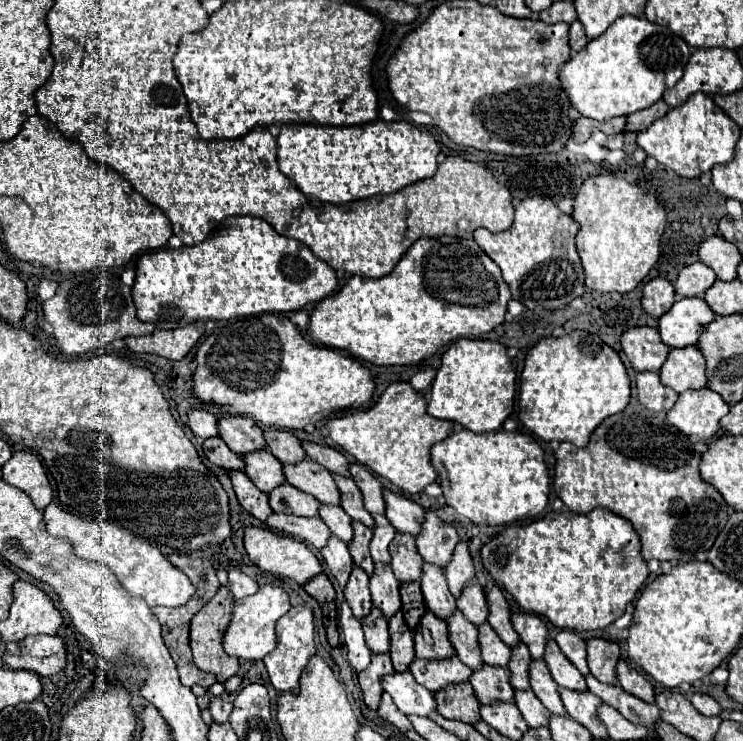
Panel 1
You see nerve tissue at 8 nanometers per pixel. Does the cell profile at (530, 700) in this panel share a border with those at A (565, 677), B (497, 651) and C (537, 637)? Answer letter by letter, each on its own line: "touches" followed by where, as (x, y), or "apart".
A: apart
B: apart
C: apart

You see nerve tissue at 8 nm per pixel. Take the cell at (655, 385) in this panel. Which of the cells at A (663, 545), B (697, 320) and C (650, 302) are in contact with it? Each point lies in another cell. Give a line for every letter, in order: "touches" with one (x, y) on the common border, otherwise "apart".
A: touches (648, 408)
B: apart
C: apart

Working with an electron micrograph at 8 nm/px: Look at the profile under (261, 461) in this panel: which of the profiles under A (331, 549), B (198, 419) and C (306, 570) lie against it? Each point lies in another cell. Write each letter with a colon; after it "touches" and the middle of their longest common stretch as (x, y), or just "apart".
A: apart
B: apart
C: apart

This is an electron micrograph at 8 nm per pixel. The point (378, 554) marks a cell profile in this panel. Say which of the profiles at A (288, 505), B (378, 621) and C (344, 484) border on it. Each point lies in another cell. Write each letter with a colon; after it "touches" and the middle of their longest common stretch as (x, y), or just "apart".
A: apart
B: apart
C: touches (373, 520)

